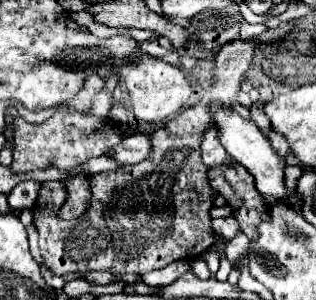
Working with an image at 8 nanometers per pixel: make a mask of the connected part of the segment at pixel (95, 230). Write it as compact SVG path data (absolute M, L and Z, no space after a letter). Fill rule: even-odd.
M282 22L276 28L248 38L232 40L220 48L214 64L214 80L202 94L202 100L184 108L160 130L152 134L152 152L146 160L134 166L122 166L114 172L94 174L90 178L92 200L86 214L74 222L64 222L56 216L60 194L66 194L62 184L44 182L38 190L38 200L32 210L34 226L40 234L40 254L52 274L106 270L112 274L146 274L166 268L176 260L204 254L214 244L214 230L208 210L216 194L206 178L206 164L200 158L200 140L206 126L212 124L208 104L220 100L226 106L236 102L240 84L250 68L254 50L264 44L280 44L290 32L298 30L294 22Z

